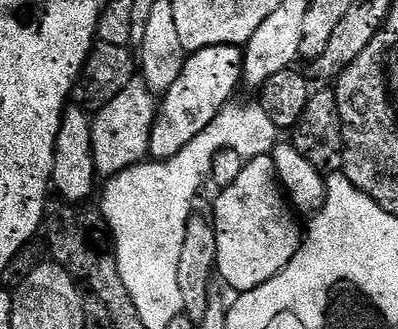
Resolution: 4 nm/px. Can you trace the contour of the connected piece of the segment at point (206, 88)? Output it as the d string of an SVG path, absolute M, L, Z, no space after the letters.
M235 44L210 46L191 53L184 61L178 82L174 82L174 86L170 86L170 90L163 93L162 99L159 101L156 124L152 128L152 141L148 147L151 159L167 160L168 157L178 154L178 150L182 150L182 146L186 146L186 142L190 142L196 137L199 129L209 124L220 111L228 107L230 101L235 97L232 95L235 94L236 87L241 87L243 79L244 53Z

